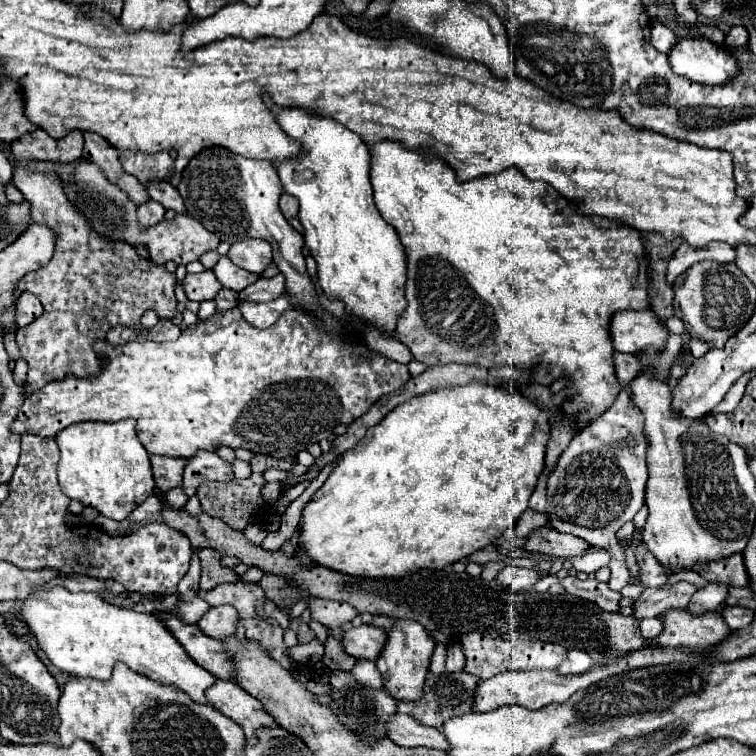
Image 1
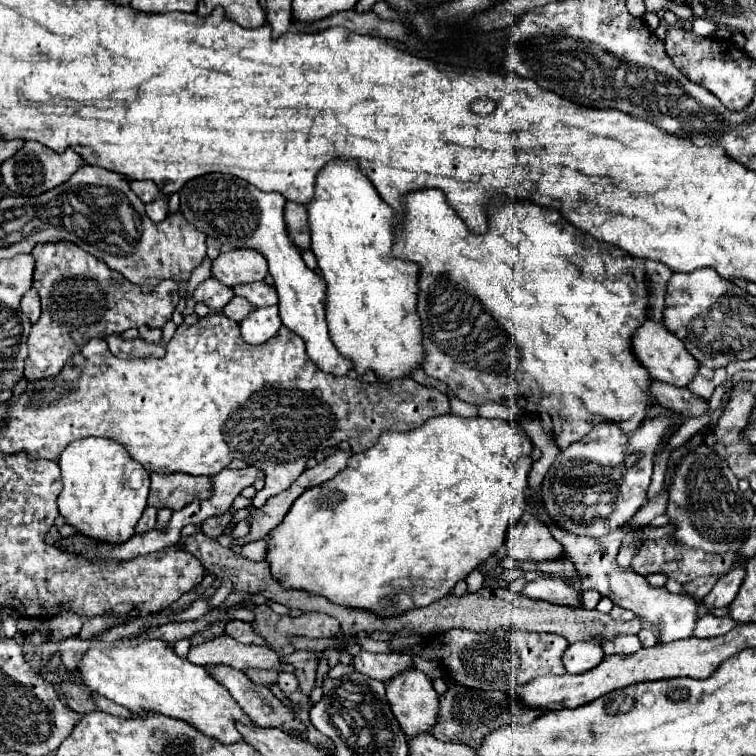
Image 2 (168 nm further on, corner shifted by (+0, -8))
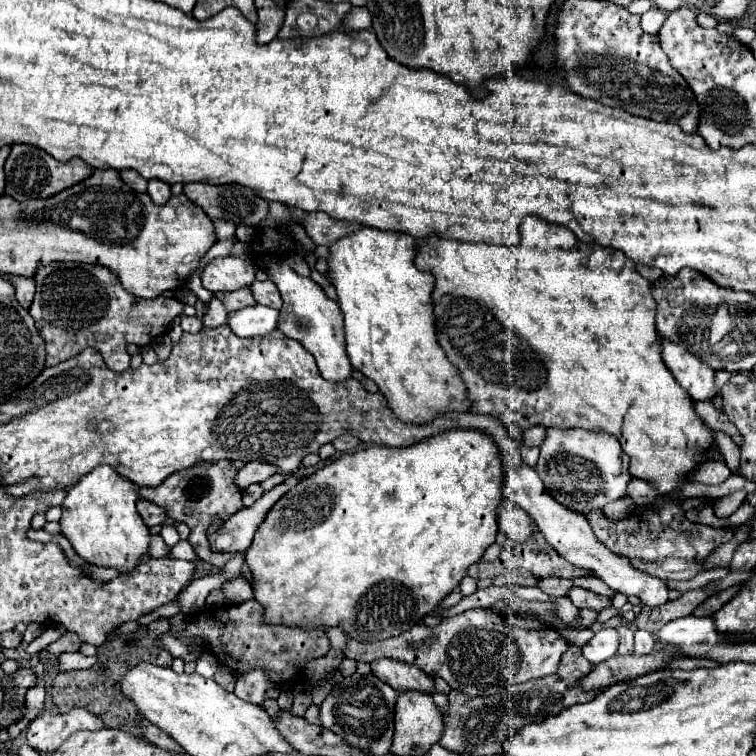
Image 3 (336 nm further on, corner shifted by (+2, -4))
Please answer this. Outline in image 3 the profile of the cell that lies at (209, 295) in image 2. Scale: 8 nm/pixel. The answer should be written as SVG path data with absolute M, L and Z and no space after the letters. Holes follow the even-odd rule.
M243 287L237 291L227 291L227 293L215 293L215 297L225 303L227 311L237 311L237 309L243 309L243 307L249 307L251 303L255 303L249 287Z

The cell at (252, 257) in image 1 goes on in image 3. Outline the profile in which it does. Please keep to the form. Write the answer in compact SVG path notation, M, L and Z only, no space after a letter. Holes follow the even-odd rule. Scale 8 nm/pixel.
M217 257L213 259L203 275L203 287L209 291L237 291L255 281L255 265L239 257Z

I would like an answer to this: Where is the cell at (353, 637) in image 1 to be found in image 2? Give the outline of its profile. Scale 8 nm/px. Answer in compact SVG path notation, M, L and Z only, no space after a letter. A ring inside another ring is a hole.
M359 651L359 655L353 659L353 667L365 675L369 675L371 679L377 681L389 681L393 677L397 677L397 673L401 671L409 671L409 667L413 665L411 655L407 653L369 653L369 651Z

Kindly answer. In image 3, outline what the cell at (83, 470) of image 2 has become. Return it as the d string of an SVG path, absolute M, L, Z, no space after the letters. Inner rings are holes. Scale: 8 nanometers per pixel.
M99 465L67 489L67 497L61 505L61 509L63 509L63 515L59 521L61 533L69 539L73 549L87 563L101 565L101 567L115 567L121 573L127 573L137 567L139 557L143 553L147 553L147 547L149 547L149 529L143 523L141 515L137 513L137 501L139 501L139 495L137 495L137 485L133 481L119 475L115 471L115 467L111 467L111 465Z

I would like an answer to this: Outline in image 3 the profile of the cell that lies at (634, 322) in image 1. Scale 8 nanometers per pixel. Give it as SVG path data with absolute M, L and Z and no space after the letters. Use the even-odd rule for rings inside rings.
M661 337L661 357L671 375L677 379L677 383L693 397L693 399L707 399L711 401L715 395L715 385L713 385L713 369L679 347L677 343Z

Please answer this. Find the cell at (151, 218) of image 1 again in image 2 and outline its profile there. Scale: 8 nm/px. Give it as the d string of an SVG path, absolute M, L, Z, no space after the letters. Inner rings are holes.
M159 197L159 199L155 199L155 201L151 201L149 205L145 205L145 209L147 209L147 215L153 219L153 221L163 221L165 219L165 215L169 213L169 197Z

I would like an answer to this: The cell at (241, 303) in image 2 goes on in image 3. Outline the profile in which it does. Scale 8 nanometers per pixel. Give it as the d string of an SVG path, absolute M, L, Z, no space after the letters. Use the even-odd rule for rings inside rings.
M211 299L207 315L203 317L203 325L207 325L207 327L225 325L227 323L227 315L229 315L229 311L225 309L225 305L219 303L219 299Z

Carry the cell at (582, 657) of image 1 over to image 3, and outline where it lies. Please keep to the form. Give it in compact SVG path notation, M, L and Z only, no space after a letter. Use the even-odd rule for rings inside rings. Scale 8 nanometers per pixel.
M601 629L595 633L595 637L591 641L587 641L581 647L581 651L583 651L583 657L595 665L595 663L601 663L601 661L613 657L617 653L617 647L619 647L617 629Z

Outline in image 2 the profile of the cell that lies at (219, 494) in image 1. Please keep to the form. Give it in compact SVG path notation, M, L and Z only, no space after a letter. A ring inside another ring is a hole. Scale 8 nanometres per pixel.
M227 511L227 513L221 515L221 517L211 517L211 519L207 519L207 521L201 525L201 531L203 531L205 535L209 535L209 537L219 537L219 535L223 535L223 531L225 531L225 527L229 525L231 517L233 517L231 511Z

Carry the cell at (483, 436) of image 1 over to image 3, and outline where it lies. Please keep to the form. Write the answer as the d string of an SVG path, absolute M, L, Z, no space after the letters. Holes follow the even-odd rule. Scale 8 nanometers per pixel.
M447 429L435 437L423 439L409 447L367 447L363 451L341 455L339 459L331 461L311 477L305 477L289 489L279 503L267 513L267 519L263 521L263 527L255 533L255 539L245 553L247 567L255 575L253 591L255 599L263 603L265 607L265 619L269 623L281 623L281 625L297 625L297 627L341 627L347 637L353 639L387 639L393 635L399 635L411 625L417 625L427 613L433 611L433 607L449 595L459 581L467 575L469 565L477 563L485 549L495 543L495 535L499 531L497 527L497 507L503 499L503 461L499 447L491 435L479 429Z

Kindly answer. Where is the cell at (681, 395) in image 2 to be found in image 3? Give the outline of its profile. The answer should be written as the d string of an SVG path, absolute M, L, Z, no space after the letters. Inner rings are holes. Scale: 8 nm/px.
M693 401L693 407L695 407L695 413L701 417L701 421L707 425L707 427L711 427L713 431L725 431L725 433L729 433L731 435L731 439L739 445L739 435L735 435L735 427L731 427L731 423L729 423L729 419L723 415L723 413L719 413L713 405L711 405L711 401Z

